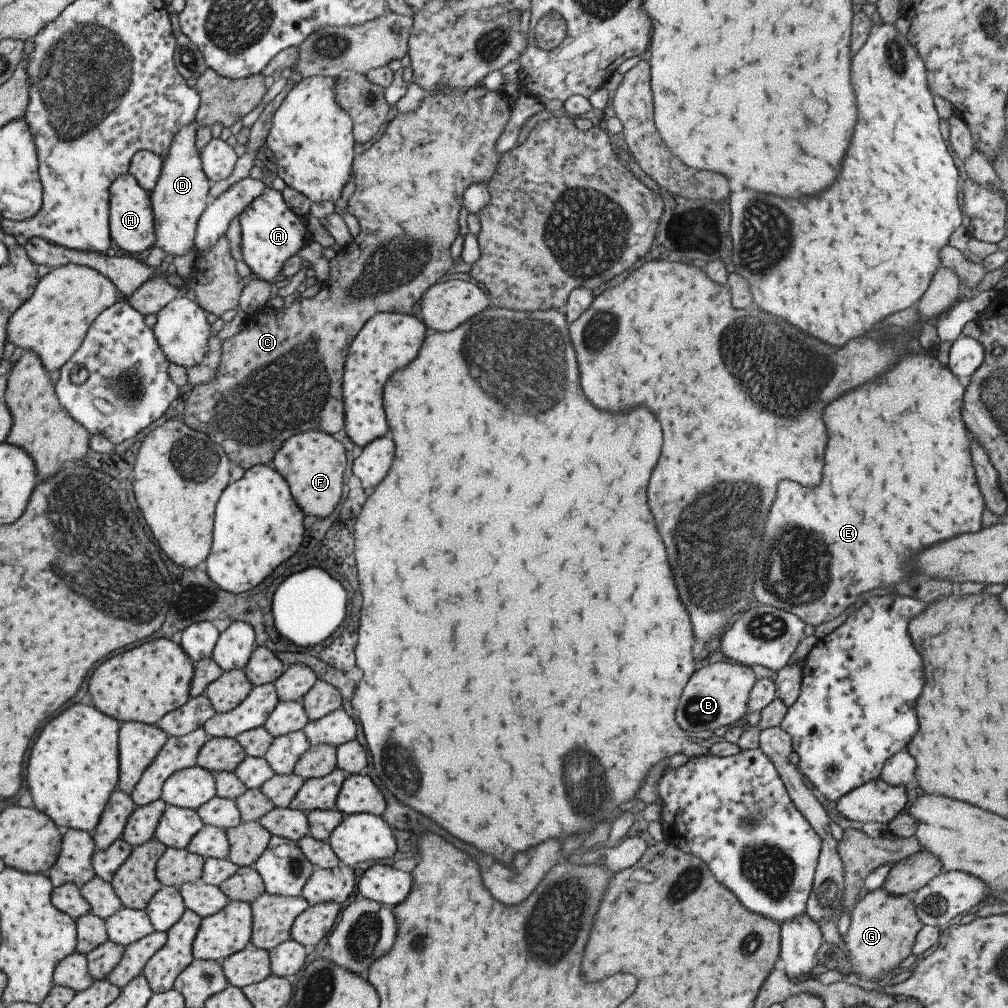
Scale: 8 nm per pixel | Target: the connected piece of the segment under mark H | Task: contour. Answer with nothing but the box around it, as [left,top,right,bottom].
[108,173,155,254]

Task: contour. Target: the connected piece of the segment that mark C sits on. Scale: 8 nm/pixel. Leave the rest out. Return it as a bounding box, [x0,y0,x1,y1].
[182,87,512,471]

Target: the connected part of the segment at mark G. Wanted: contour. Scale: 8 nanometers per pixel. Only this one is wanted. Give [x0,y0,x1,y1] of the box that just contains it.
[842,888,921,982]

